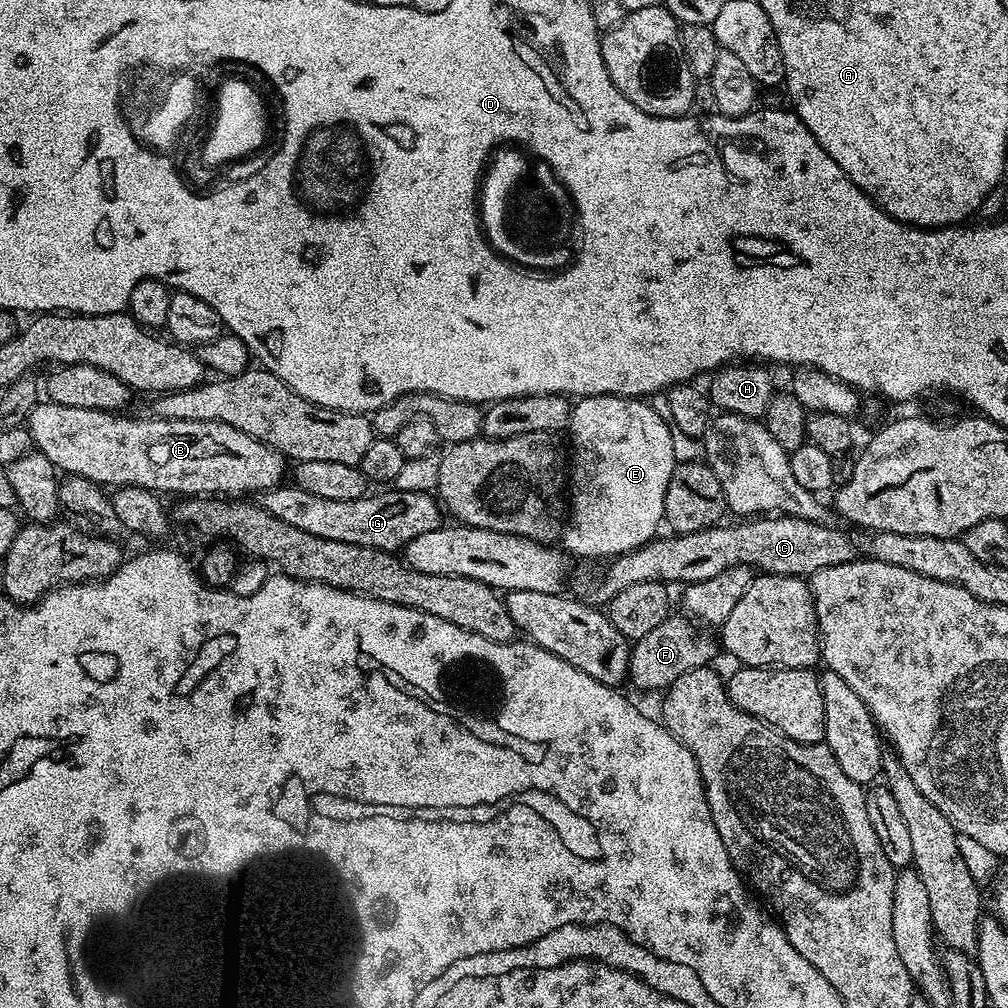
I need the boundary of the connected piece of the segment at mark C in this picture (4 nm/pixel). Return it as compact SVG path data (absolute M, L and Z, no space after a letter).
M772 514L767 518L748 518L736 523L740 524L733 528L713 526L703 528L701 532L668 534L665 540L653 538L633 552L615 557L604 576L597 578L587 599L593 605L604 606L614 594L626 590L626 586L634 586L634 582L673 580L679 586L687 586L714 578L714 574L722 574L722 570L737 566L747 566L770 576L811 578L826 566L845 564L858 556L851 538L836 528L827 528L824 522Z

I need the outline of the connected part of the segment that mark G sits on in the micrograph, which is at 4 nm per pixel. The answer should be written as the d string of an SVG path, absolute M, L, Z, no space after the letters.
M284 482L278 488L259 493L258 503L274 514L274 518L290 522L290 526L298 526L298 530L306 530L306 534L318 534L322 538L334 538L334 542L350 542L354 546L377 548L393 554L418 538L418 534L430 534L430 530L441 527L442 505L432 492L377 492L380 492L377 496L369 494L360 500L334 502Z

